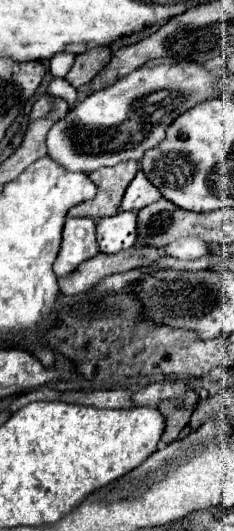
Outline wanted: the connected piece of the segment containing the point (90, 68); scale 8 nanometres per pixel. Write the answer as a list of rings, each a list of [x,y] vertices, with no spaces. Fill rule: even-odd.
[[[108,46],[92,48],[84,54],[78,54],[72,70],[64,76],[64,80],[70,82],[74,88],[78,88],[82,84],[90,84],[92,78],[100,72],[100,68],[104,68],[108,64],[108,60],[110,60],[110,48]]]

